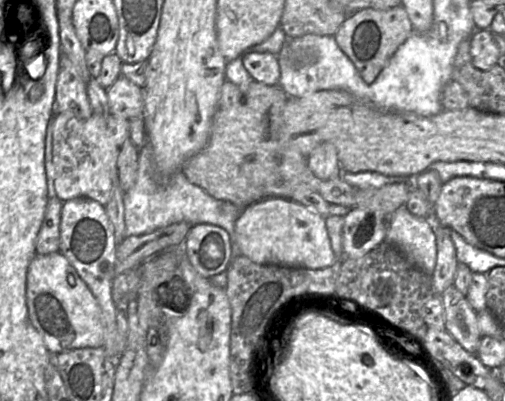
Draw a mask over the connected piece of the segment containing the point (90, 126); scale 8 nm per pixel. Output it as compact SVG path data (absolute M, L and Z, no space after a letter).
M55 112L52 128L56 196L63 202L89 198L106 206L118 180L117 160L122 144L130 138L130 121L112 112L108 115L93 113L88 119L79 119L70 112Z

